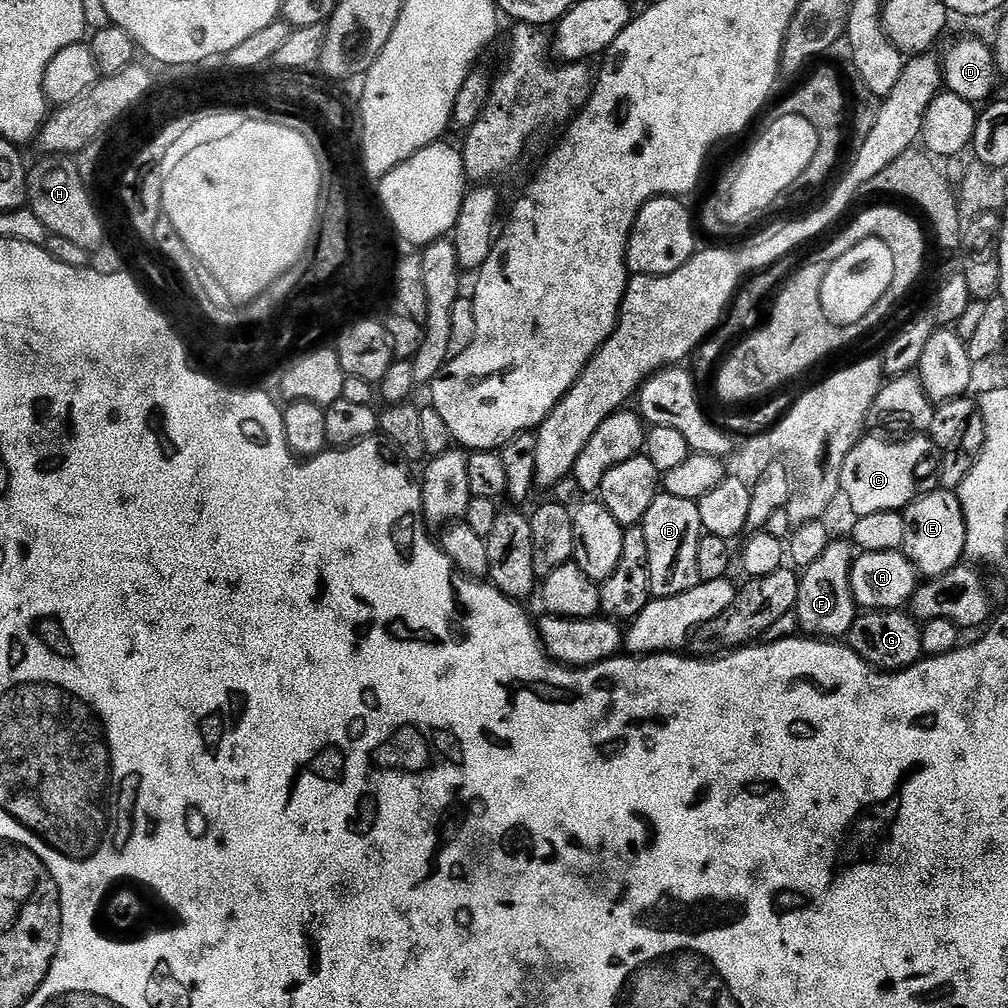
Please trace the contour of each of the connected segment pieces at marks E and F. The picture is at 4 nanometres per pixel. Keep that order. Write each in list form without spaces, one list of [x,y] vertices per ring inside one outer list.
[[[935,490],[917,495],[916,499],[904,509],[904,543],[902,551],[916,568],[921,577],[933,580],[950,570],[961,567],[966,556],[966,518],[962,514],[959,495],[952,490]]]
[[[833,539],[818,562],[803,569],[800,576],[798,602],[794,620],[800,623],[799,631],[812,638],[844,638],[854,626],[858,609],[850,586],[850,570],[854,559],[853,545],[847,539]]]

